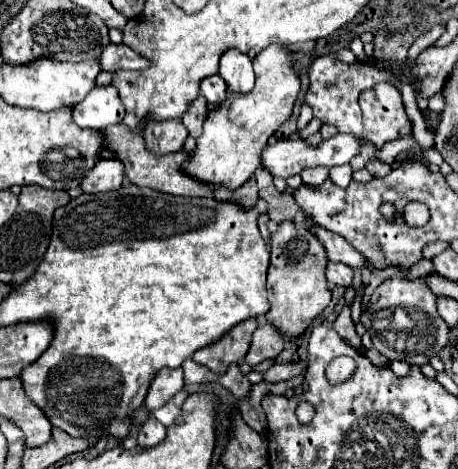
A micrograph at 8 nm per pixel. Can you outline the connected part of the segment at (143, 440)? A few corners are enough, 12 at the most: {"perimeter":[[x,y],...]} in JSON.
{"perimeter":[[148,419],[138,431],[138,447],[154,447],[166,437],[166,427]]}

